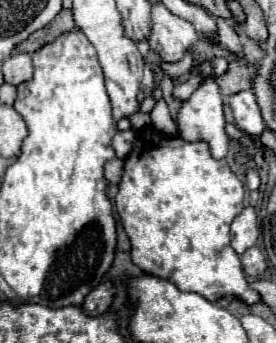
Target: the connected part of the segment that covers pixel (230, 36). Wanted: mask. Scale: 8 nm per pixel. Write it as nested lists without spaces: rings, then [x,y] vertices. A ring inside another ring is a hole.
[[[217,19],[217,27],[219,27],[219,41],[221,41],[221,45],[227,47],[231,53],[235,53],[237,57],[243,59],[243,45],[241,45],[237,33],[231,27],[231,21]]]

